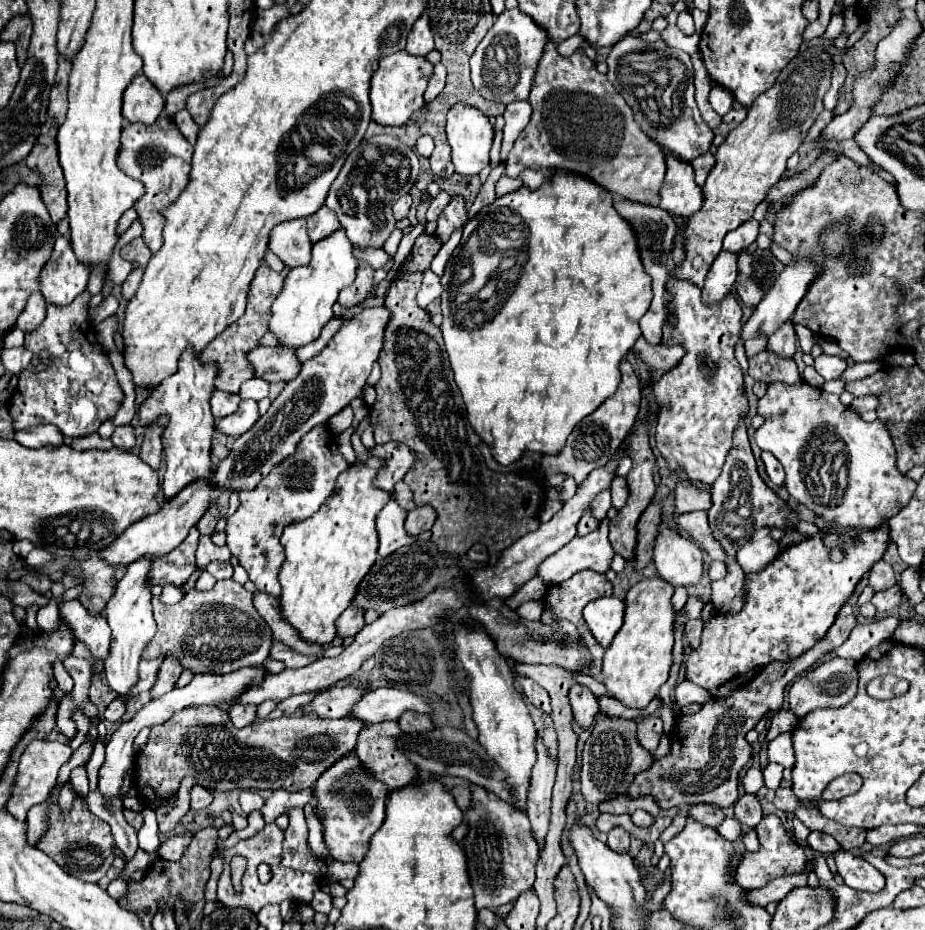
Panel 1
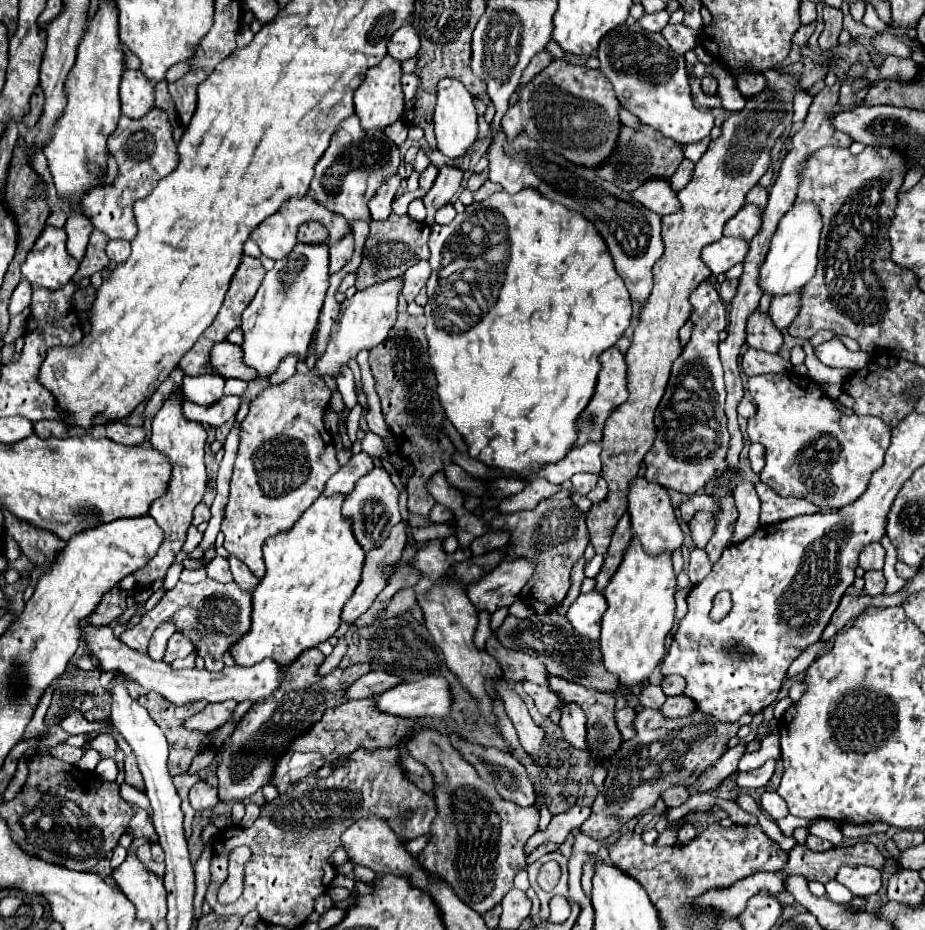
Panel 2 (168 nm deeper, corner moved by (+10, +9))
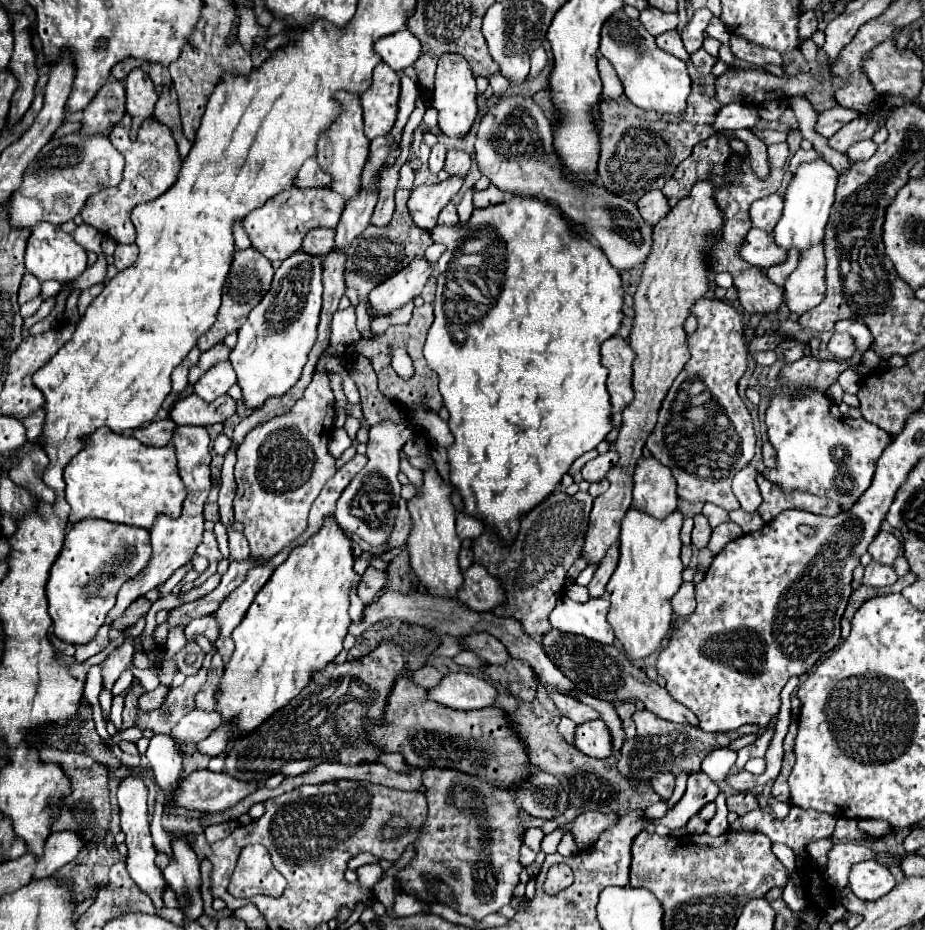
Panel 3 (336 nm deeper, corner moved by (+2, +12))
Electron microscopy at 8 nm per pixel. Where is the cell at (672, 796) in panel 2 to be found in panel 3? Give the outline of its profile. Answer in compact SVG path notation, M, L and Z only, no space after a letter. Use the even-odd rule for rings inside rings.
M660 774L654 782L652 782L652 788L660 794L662 800L668 800L674 792L674 774Z

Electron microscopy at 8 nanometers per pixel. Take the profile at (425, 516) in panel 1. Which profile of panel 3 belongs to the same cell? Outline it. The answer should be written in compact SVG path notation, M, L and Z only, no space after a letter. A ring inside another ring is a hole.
M366 568L362 582L358 584L358 596L364 606L376 602L380 594L386 590L388 584L388 572L386 570L376 570L376 568Z

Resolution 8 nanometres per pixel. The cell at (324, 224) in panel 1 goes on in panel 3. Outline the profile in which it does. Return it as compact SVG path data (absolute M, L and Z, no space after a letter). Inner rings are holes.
M312 228L302 244L302 250L314 256L326 256L334 248L334 230L330 228Z

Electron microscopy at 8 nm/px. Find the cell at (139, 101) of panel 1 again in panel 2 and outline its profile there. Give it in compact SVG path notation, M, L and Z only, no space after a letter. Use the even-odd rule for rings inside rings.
M124 71L120 83L122 113L130 119L146 115L154 107L154 85L142 71Z

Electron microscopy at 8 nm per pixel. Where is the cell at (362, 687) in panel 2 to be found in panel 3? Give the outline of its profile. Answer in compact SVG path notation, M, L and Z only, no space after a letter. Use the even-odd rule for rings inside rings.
M422 666L420 670L412 672L412 682L422 686L422 688L436 686L440 682L440 678L442 678L442 674L436 668L432 668L432 666Z

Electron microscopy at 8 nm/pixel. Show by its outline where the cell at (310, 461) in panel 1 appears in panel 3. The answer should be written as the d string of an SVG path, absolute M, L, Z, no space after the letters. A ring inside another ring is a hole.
M316 372L304 396L292 406L290 412L280 414L264 424L252 428L238 448L236 462L236 498L234 516L244 524L244 536L250 544L250 558L258 564L266 564L286 546L290 546L308 528L308 512L312 502L318 498L324 484L336 474L336 458L328 452L328 442L334 432L334 392L330 378L324 372Z

